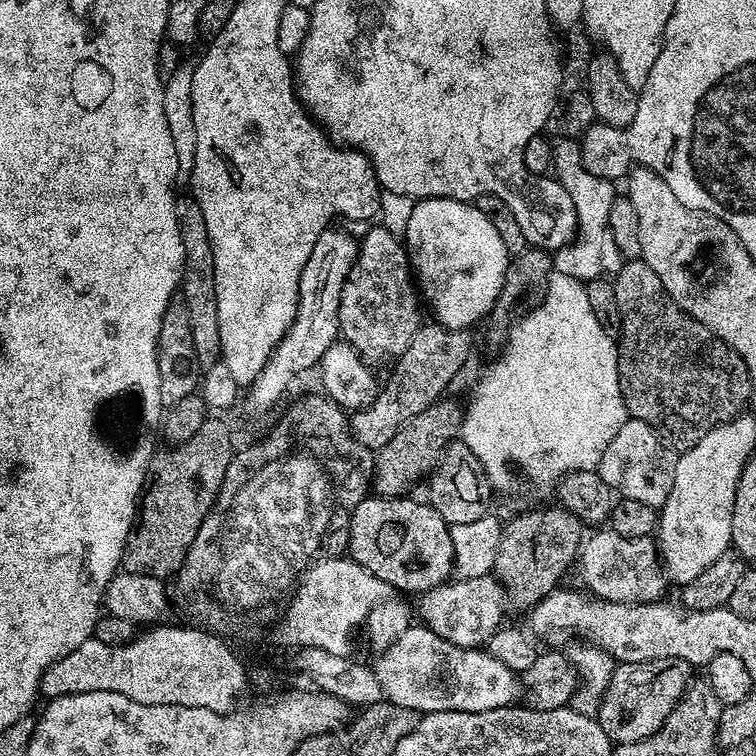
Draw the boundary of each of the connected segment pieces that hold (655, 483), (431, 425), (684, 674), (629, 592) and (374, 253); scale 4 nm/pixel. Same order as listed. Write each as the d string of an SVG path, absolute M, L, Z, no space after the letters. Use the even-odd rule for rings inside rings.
M629 419L614 434L600 459L599 474L602 482L612 488L625 500L643 502L646 506L659 510L666 498L670 498L670 486L674 486L674 470L677 453L667 448L656 431L646 422Z
M441 398L431 404L422 414L410 418L386 446L382 446L374 456L372 483L377 496L400 498L408 492L420 479L431 477L438 466L444 449L459 437L460 424L464 420L464 408L456 400Z
M674 657L637 664L617 663L600 700L595 719L600 721L602 730L613 745L650 738L650 734L658 731L666 722L666 718L670 718L670 714L684 697L684 691L693 676L693 666Z
M596 530L592 537L583 541L578 553L578 566L580 564L580 576L584 579L583 587L594 597L601 600L613 600L622 604L648 604L659 601L665 594L666 573L662 567L658 544L652 536L642 538L622 538L622 534L611 530Z
M375 226L364 240L362 236L359 246L360 252L342 286L338 306L340 336L369 365L377 366L383 360L395 361L408 349L422 323L422 300L401 237Z

